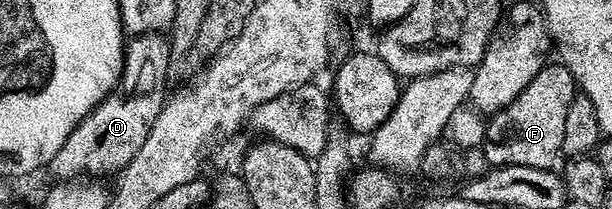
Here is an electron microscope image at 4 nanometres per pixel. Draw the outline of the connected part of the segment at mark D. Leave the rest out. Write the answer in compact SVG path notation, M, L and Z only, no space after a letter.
M151 33L133 36L127 42L122 57L122 78L118 80L113 91L105 95L97 107L82 118L80 125L76 125L76 129L72 129L72 133L68 133L68 141L64 141L60 153L56 153L56 157L52 157L52 161L46 164L45 174L50 174L51 180L54 181L77 181L86 176L104 177L102 175L108 171L121 172L122 168L128 165L128 161L132 161L132 157L136 157L136 153L140 153L140 145L144 145L144 141L148 141L148 133L152 129L156 117L160 117L162 104L168 98L166 74L170 71L170 65L172 65L170 45L165 34Z

